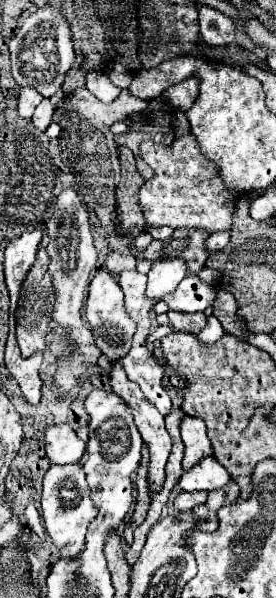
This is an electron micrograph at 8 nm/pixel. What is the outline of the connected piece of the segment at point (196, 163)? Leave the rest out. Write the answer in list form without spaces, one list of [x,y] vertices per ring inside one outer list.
[[[186,133],[172,141],[170,147],[154,141],[140,143],[140,157],[154,169],[154,177],[140,187],[140,209],[150,225],[176,227],[202,227],[210,233],[226,231],[232,227],[232,215],[236,209],[236,197],[228,193],[220,173],[212,161],[208,161],[196,137]]]

